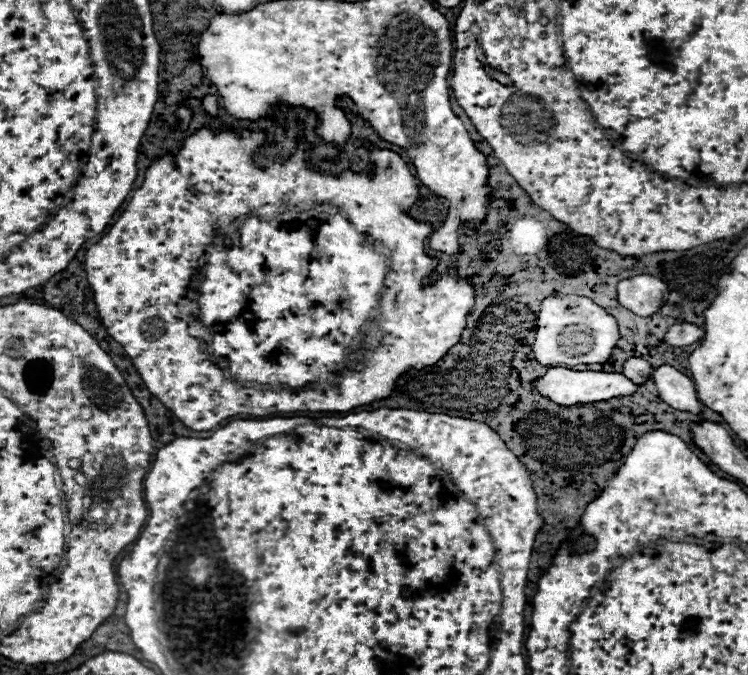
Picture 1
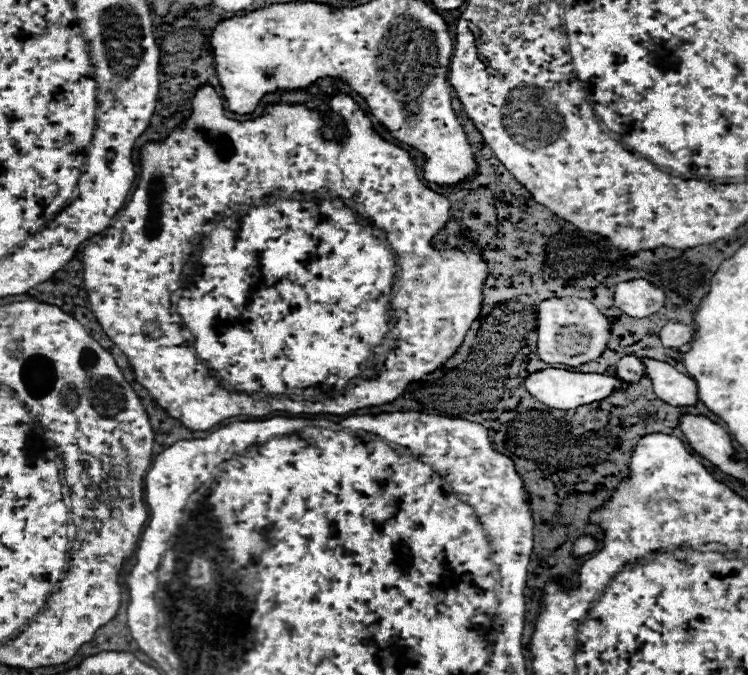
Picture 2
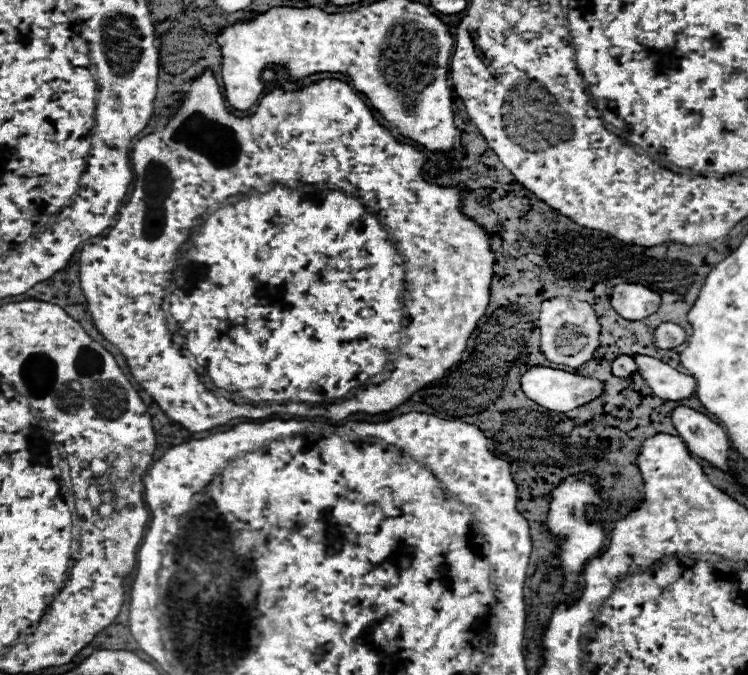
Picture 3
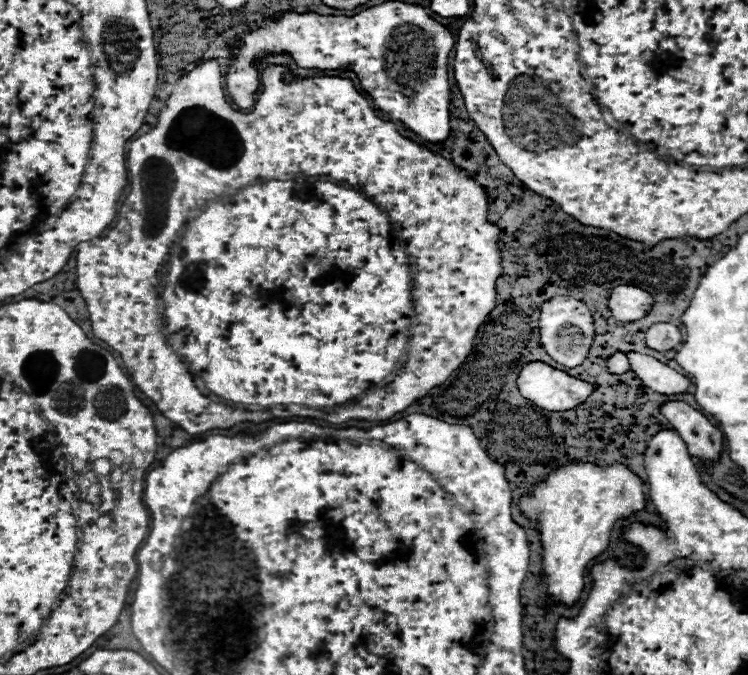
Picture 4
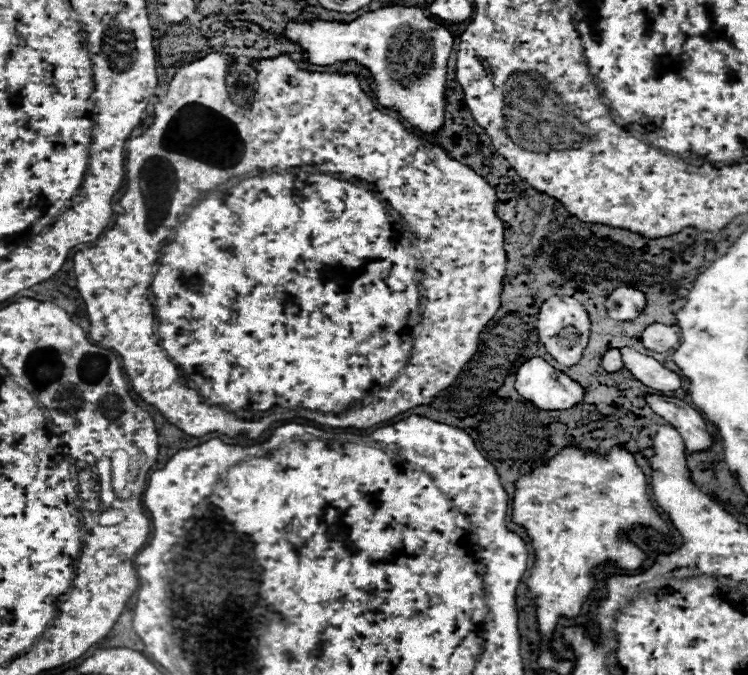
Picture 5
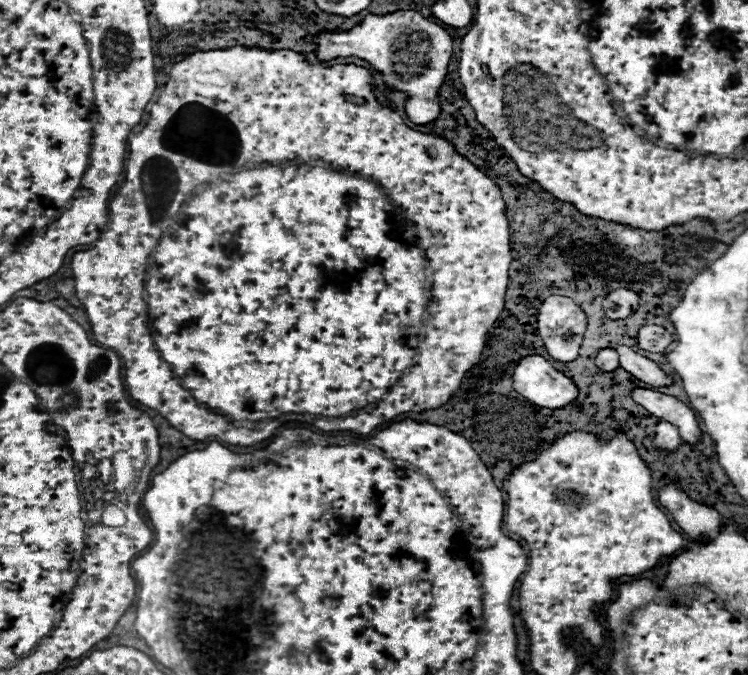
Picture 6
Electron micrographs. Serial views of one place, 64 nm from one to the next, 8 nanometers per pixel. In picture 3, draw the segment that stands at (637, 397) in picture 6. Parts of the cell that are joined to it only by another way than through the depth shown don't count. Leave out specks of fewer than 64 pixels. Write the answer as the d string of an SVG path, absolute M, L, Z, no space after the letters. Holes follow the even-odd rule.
M676 406L670 418L678 430L678 436L686 442L692 454L708 460L720 470L728 470L730 442L722 426L688 406Z

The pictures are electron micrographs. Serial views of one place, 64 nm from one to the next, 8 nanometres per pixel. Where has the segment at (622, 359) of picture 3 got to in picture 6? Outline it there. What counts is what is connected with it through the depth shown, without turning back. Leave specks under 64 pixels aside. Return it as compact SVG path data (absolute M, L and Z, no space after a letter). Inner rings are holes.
M612 348L600 350L600 352L596 354L594 364L596 364L600 370L604 370L604 372L612 372L612 370L616 370L616 368L620 366L620 364L618 364L618 354L616 354Z

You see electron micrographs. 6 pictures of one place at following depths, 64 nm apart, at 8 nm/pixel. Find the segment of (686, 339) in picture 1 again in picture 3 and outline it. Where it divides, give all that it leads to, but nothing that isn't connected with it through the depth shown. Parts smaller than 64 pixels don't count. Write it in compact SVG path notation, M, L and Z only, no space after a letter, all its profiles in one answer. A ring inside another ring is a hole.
M664 322L664 324L660 324L654 330L654 344L656 344L656 348L670 350L670 348L676 348L676 346L684 344L684 340L686 340L686 332L678 324Z

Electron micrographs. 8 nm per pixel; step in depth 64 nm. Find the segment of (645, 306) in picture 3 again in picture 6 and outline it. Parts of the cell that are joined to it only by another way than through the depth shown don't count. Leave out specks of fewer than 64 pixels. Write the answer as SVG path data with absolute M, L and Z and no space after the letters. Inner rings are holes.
M618 288L614 292L610 292L604 302L602 302L602 310L608 318L612 320L622 320L630 314L634 314L638 308L638 294L626 288Z

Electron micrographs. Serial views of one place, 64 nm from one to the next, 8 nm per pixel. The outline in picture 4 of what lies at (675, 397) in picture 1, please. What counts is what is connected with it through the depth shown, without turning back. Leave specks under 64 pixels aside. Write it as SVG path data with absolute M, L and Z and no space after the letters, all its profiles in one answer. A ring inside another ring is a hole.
M626 352L630 362L630 370L644 382L644 386L652 388L660 394L682 394L690 386L690 380L670 366L662 364L660 360L640 354L640 352Z

